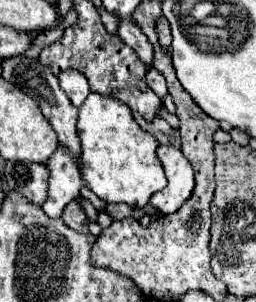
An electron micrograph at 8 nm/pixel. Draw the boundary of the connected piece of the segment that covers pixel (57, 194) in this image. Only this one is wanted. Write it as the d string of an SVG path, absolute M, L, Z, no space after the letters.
M64 147L56 149L56 153L48 159L46 167L50 171L50 187L48 187L48 201L42 205L42 209L44 213L48 213L48 217L58 219L66 203L78 197L80 187L84 183L76 159Z

